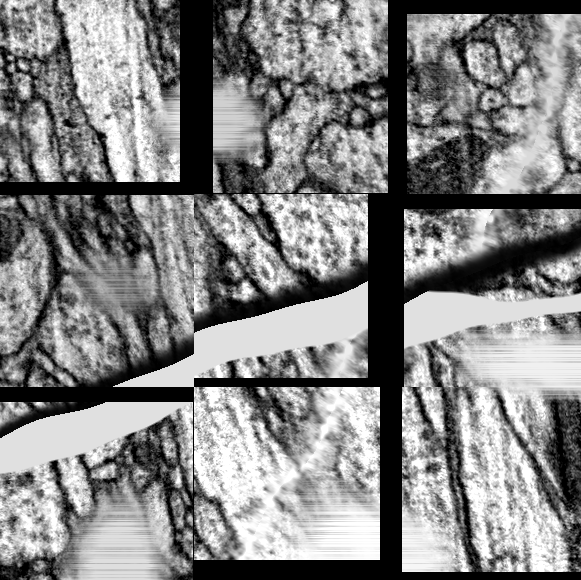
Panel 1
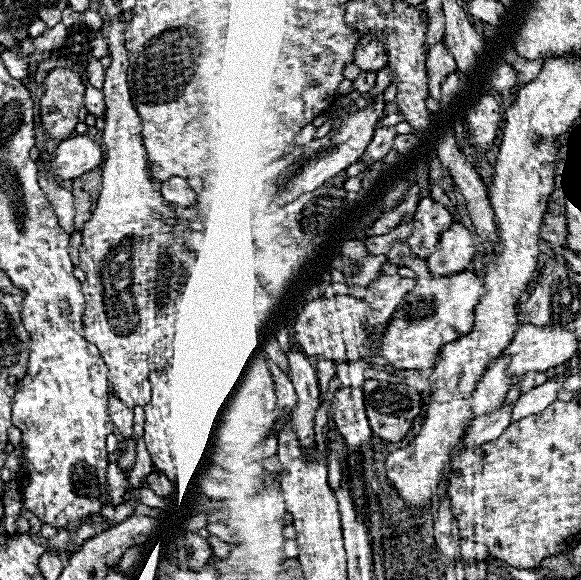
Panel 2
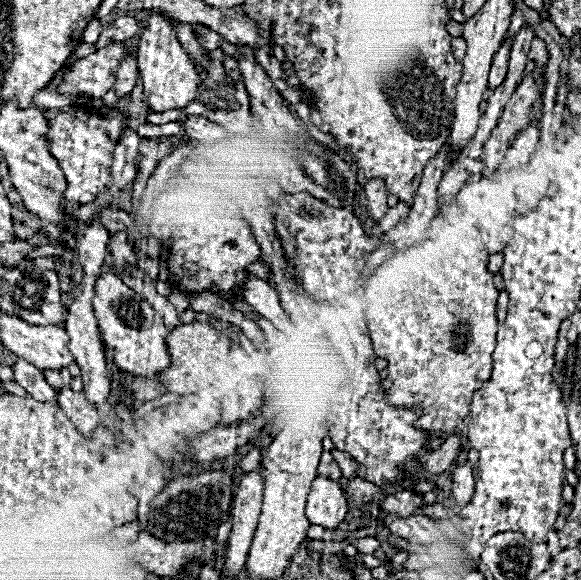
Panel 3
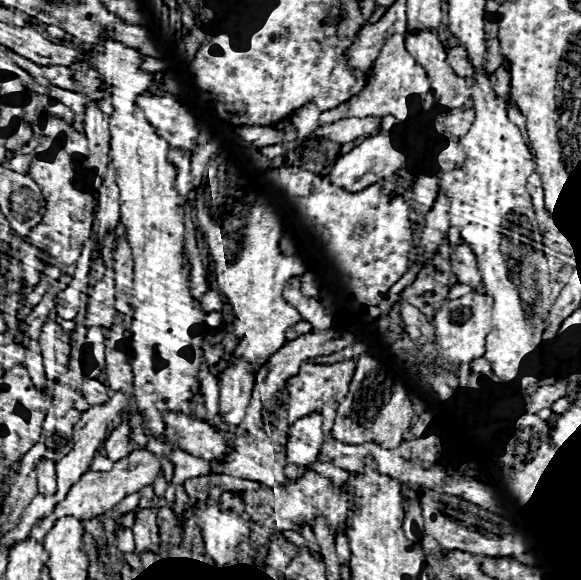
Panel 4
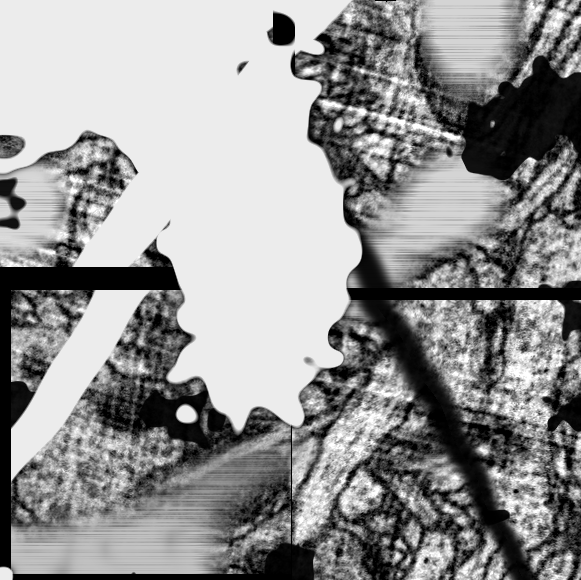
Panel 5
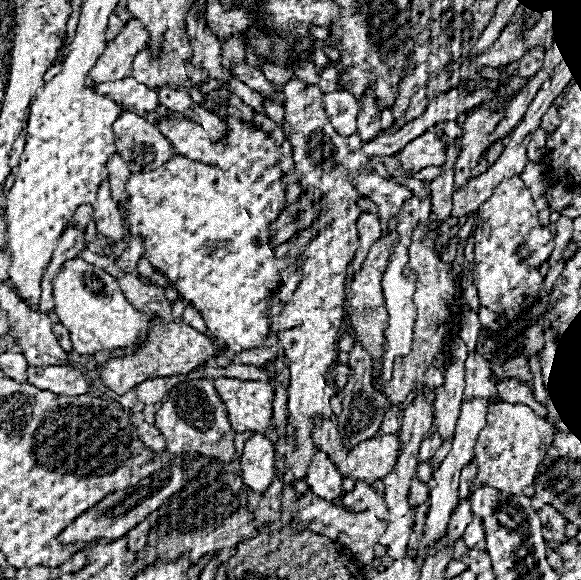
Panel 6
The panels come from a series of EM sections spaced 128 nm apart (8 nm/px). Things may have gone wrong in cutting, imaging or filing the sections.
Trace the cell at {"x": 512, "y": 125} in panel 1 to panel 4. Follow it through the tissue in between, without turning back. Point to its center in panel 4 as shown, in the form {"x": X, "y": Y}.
{"x": 375, "y": 158}

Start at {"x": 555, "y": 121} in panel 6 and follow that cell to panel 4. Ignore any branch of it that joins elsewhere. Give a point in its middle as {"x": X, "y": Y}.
{"x": 4, "y": 116}

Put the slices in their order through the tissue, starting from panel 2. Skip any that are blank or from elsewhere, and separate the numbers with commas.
2, 3, 5, 6, 4, 1

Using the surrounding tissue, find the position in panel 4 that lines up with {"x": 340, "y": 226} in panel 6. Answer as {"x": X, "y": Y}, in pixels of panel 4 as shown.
{"x": 231, "y": 230}

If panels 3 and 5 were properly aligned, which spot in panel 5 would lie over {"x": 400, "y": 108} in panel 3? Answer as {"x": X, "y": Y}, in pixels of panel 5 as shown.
{"x": 441, "y": 106}

